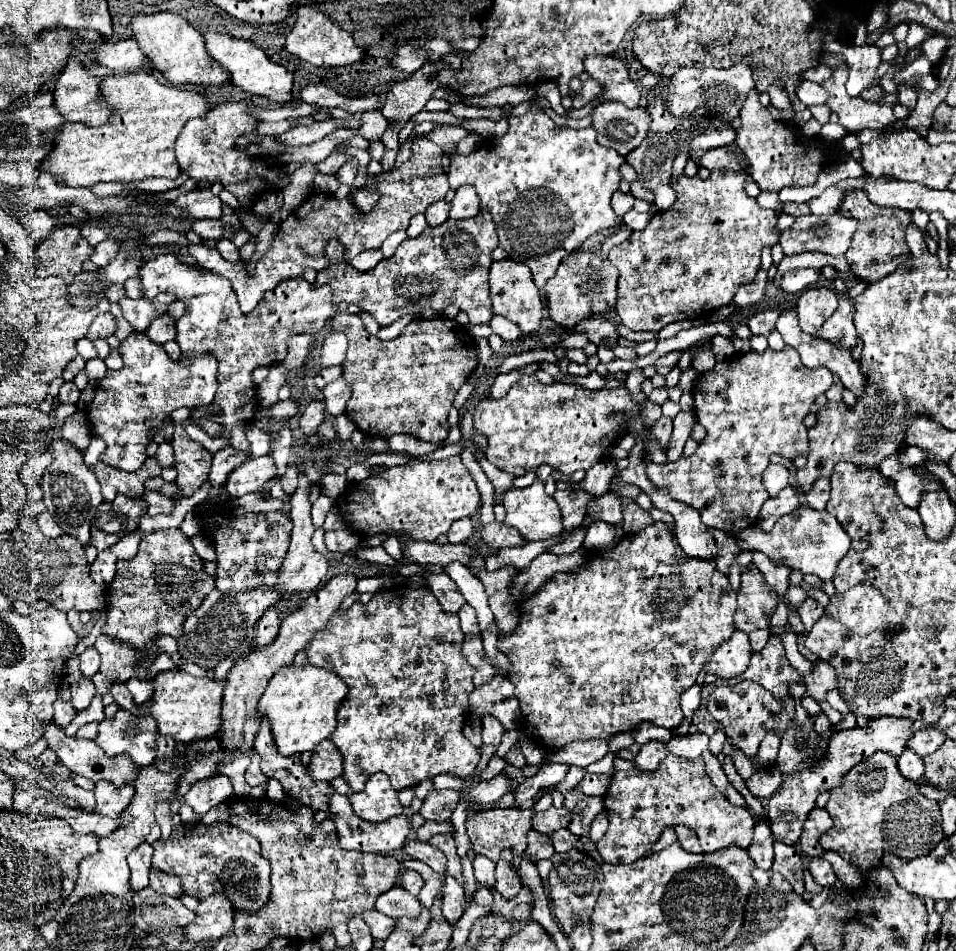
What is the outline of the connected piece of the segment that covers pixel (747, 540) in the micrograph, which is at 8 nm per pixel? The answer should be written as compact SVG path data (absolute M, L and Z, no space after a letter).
M799 506L791 514L779 518L771 532L763 532L757 526L750 526L736 536L736 542L742 550L759 550L767 554L777 566L801 570L803 574L815 574L823 582L833 580L837 562L849 550L849 536L843 526L839 526L839 520L827 510L811 510L809 506Z

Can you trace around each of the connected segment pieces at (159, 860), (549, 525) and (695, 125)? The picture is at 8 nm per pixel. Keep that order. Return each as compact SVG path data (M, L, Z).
M217 822L211 826L201 824L201 836L183 836L181 830L185 828L179 826L173 830L169 840L153 844L153 866L177 876L187 896L201 900L219 892L231 900L233 910L243 910L247 914L255 914L269 902L271 866L267 858L263 858L257 838L237 826L231 826L229 822Z
M539 478L527 488L509 488L501 504L507 512L503 522L519 530L527 540L547 540L563 532L557 502L545 494Z
M661 80L653 90L647 90L647 110L653 118L651 122L651 132L647 134L647 138L643 140L643 144L639 146L639 150L633 150L631 154L627 154L627 162L635 168L637 172L637 180L643 188L651 190L651 192L659 192L663 190L663 194L655 194L655 206L659 210L667 210L673 202L675 202L675 192L669 186L669 178L671 178L671 164L675 160L675 156L679 152L697 152L697 150L711 150L711 148L723 148L735 142L735 130L729 124L723 124L719 120L695 120L691 116L687 118L675 118L671 116L663 102L659 98L655 98L655 94L667 84L669 80Z

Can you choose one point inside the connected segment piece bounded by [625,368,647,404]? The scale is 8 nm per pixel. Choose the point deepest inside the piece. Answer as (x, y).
(633, 382)

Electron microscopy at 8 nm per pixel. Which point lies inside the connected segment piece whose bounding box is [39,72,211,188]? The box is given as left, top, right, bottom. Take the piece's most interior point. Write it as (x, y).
(136, 143)

